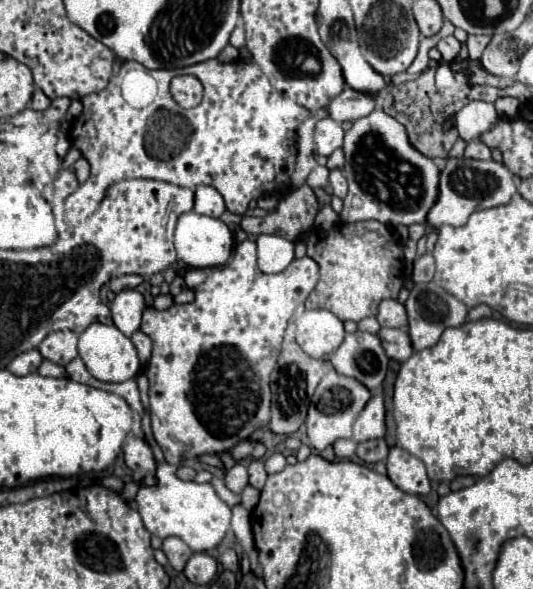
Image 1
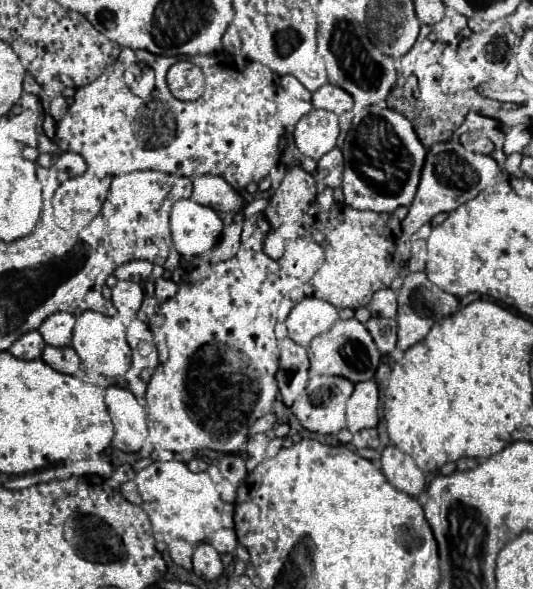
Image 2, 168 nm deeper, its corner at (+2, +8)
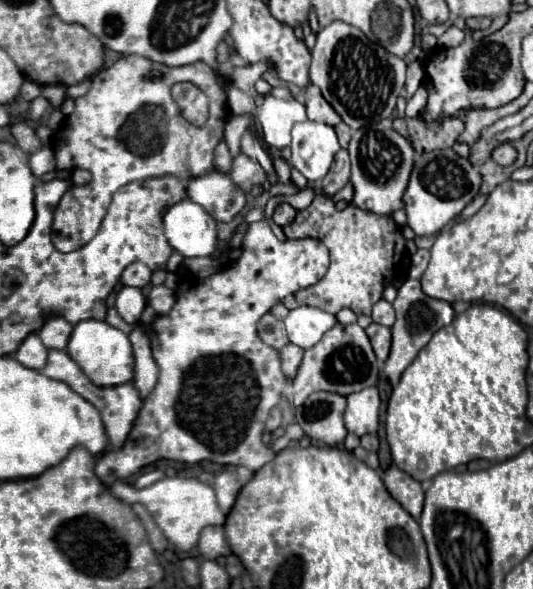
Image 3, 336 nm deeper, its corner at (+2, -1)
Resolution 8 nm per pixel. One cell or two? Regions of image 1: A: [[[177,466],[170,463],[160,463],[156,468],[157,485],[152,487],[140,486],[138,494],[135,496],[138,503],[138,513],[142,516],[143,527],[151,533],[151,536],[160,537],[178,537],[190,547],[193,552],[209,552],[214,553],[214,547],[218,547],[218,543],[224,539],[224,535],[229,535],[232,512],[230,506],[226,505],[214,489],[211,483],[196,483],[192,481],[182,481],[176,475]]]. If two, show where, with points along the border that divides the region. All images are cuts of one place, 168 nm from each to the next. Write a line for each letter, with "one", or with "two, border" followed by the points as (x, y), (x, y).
A: one

